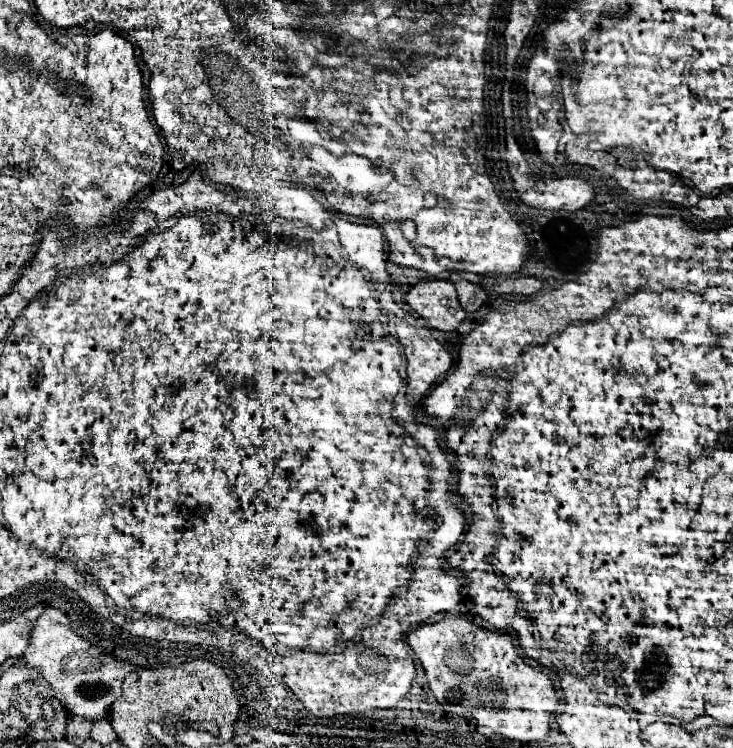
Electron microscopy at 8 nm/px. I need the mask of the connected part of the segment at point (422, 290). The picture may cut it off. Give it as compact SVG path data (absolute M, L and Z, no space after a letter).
M421 281L405 295L405 303L423 317L429 327L447 333L455 331L467 317L449 281Z

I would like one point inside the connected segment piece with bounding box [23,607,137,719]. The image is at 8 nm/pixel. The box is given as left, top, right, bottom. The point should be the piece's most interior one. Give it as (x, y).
(86, 680)

